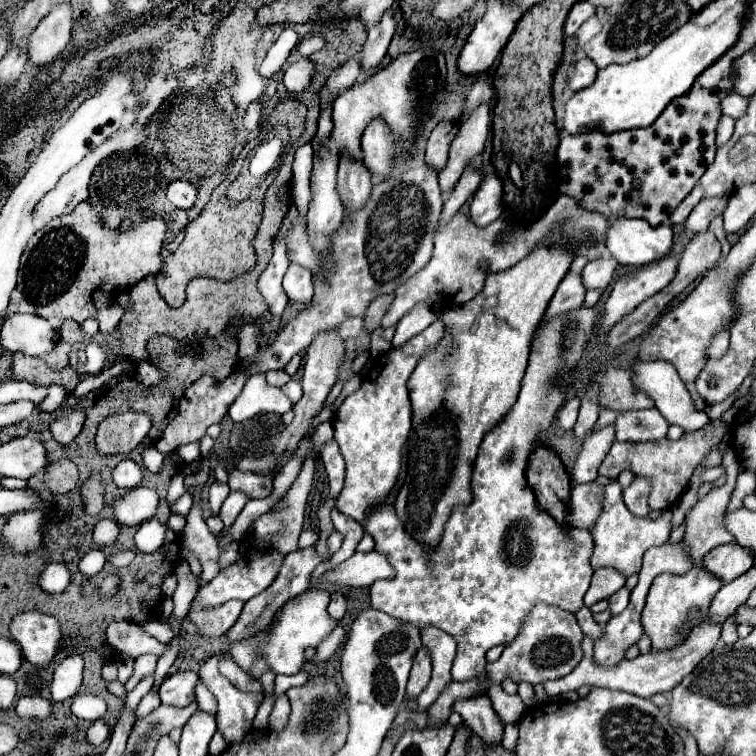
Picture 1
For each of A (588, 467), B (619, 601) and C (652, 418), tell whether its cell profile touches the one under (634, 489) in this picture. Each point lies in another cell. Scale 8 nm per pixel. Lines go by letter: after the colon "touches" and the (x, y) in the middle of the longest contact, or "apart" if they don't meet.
A: apart
B: apart
C: apart

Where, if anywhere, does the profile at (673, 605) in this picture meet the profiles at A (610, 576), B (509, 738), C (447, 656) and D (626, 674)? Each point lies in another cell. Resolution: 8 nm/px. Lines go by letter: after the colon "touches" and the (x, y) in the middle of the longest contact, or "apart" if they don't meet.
A: apart
B: apart
C: apart
D: touches (673, 647)

